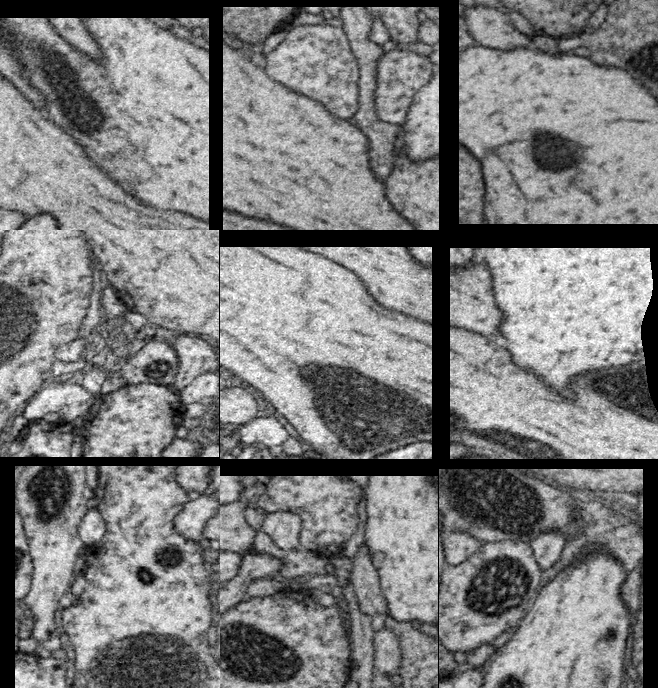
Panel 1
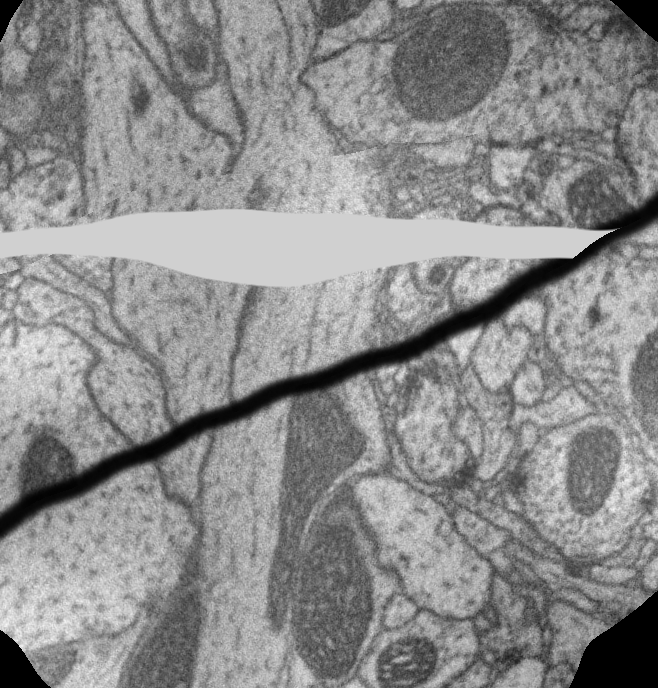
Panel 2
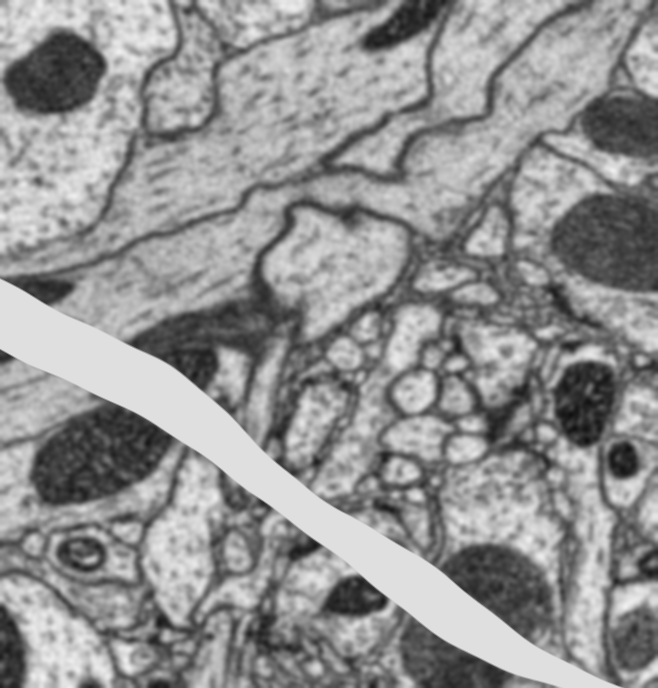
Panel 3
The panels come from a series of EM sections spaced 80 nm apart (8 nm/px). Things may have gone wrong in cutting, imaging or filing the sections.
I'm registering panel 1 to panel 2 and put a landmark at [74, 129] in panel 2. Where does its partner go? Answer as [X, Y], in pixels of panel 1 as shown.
[242, 52]

